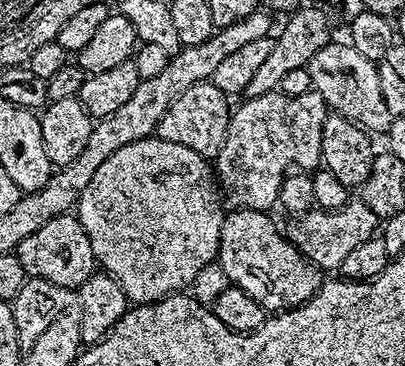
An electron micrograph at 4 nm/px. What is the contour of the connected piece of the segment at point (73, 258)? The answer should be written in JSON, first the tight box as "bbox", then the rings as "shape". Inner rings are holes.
{"bbox":[17,215,97,291],"shape":[[[75,215],[54,217],[49,223],[45,223],[45,227],[33,231],[29,239],[21,242],[17,252],[28,278],[57,283],[57,287],[78,291],[97,272],[91,240],[83,222]]]}

